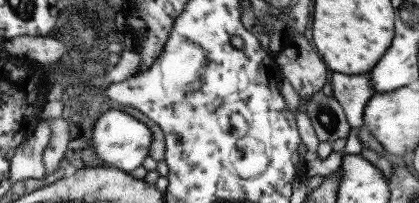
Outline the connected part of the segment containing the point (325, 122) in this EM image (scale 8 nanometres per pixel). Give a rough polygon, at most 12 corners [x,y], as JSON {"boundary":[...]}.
{"boundary":[[320,90],[304,104],[320,142],[352,128],[334,96]]}

